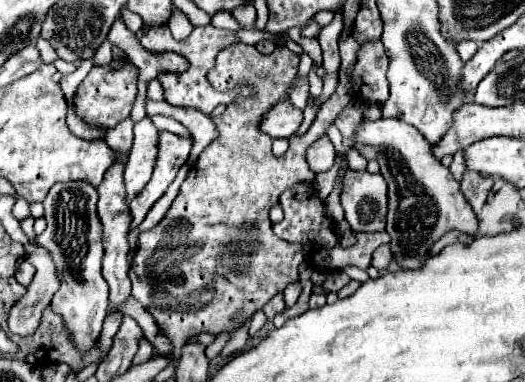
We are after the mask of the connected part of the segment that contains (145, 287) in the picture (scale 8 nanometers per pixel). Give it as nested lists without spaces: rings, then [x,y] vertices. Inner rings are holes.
[[[352,28],[346,36],[340,34],[340,82],[332,98],[328,98],[322,104],[322,110],[318,112],[316,120],[312,122],[308,131],[302,135],[292,135],[289,139],[288,152],[282,158],[274,158],[272,154],[272,138],[266,138],[258,130],[258,118],[262,118],[262,110],[266,106],[272,106],[274,102],[284,100],[286,90],[294,82],[294,76],[298,72],[300,58],[294,56],[286,47],[276,47],[273,53],[260,54],[254,46],[242,42],[222,49],[216,56],[216,66],[208,74],[208,82],[216,90],[232,90],[238,84],[248,84],[254,88],[254,96],[242,98],[226,108],[226,114],[214,118],[220,138],[214,140],[196,160],[196,164],[190,168],[186,182],[182,184],[182,190],[178,198],[174,200],[174,206],[170,206],[166,218],[158,222],[152,230],[139,234],[138,248],[132,260],[130,268],[130,280],[132,280],[132,296],[150,310],[158,326],[166,330],[166,336],[174,342],[174,348],[180,350],[188,336],[208,332],[208,334],[220,334],[228,332],[232,334],[236,328],[240,328],[244,322],[250,320],[250,316],[260,310],[274,294],[282,292],[290,282],[296,282],[298,266],[304,262],[303,248],[300,244],[290,244],[280,240],[272,232],[272,224],[268,218],[268,212],[272,206],[278,204],[278,196],[298,184],[298,182],[312,182],[314,174],[310,172],[306,164],[306,148],[316,142],[320,136],[326,134],[328,126],[336,120],[336,116],[342,112],[342,108],[352,100],[352,70],[356,64],[356,52],[360,44],[352,38]]]

